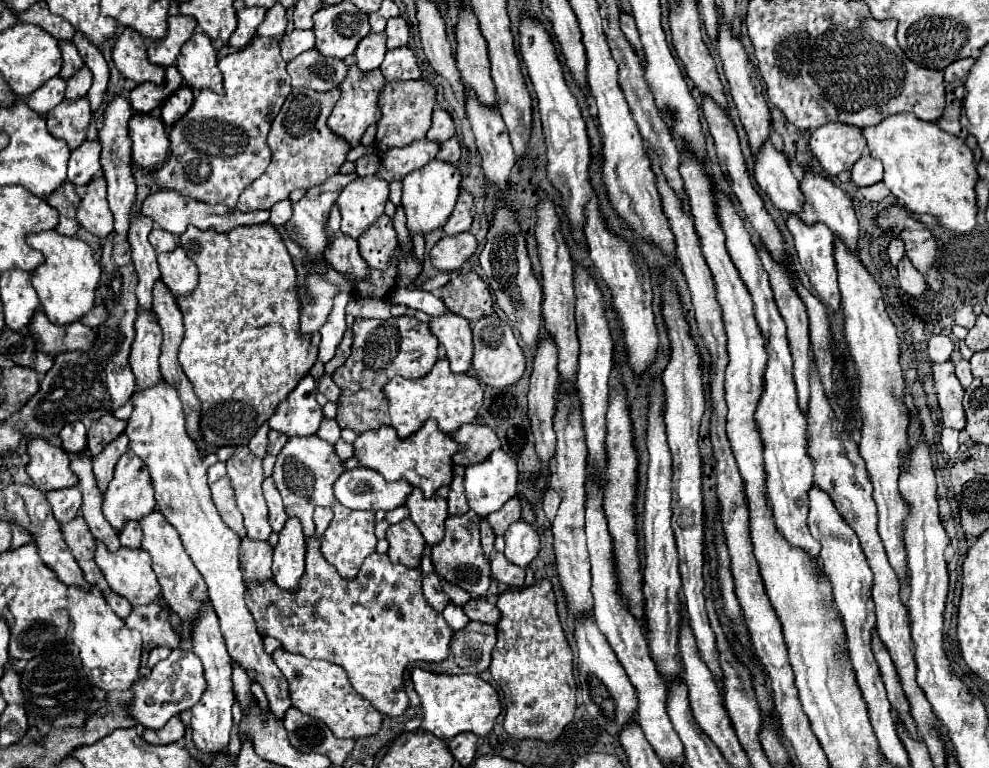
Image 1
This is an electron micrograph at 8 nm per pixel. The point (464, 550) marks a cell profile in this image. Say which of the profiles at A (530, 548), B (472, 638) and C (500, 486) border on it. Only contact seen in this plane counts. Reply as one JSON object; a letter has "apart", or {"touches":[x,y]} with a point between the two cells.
{"A":"apart","B":"apart","C":{"touches":[475,512]}}

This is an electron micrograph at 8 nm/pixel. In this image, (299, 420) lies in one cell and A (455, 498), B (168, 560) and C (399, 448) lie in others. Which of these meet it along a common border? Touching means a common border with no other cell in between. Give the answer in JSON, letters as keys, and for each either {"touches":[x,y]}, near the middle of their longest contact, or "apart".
{"A":"apart","B":"apart","C":"apart"}

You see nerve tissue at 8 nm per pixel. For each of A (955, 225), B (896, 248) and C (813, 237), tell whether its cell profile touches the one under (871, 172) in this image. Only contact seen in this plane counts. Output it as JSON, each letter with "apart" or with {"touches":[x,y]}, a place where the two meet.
{"A":{"touches":[878,160]},"B":"apart","C":"apart"}

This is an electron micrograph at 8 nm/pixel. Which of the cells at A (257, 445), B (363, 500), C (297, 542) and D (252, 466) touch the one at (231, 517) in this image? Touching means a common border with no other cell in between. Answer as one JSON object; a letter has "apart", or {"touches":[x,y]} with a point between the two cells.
{"A":"apart","B":"apart","C":"apart","D":{"touches":[236,503]}}

